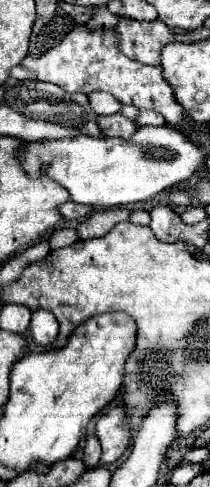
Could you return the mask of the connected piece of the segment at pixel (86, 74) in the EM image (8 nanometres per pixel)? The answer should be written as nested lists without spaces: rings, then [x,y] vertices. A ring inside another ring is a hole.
[[[76,26],[56,48],[40,56],[26,56],[22,66],[34,72],[38,80],[52,82],[66,92],[90,94],[94,90],[104,90],[112,94],[120,104],[132,104],[138,110],[154,110],[162,114],[172,126],[182,124],[182,108],[176,104],[172,88],[162,78],[160,68],[126,58],[118,48],[118,34],[114,28],[88,30],[86,26]]]

